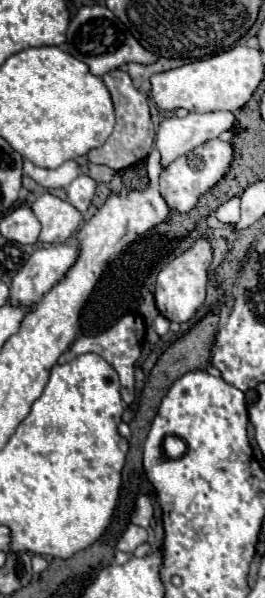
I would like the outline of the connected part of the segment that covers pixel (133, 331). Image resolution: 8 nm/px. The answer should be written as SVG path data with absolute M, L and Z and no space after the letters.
M124 315L116 325L112 325L112 329L96 335L96 337L78 337L72 347L68 351L64 351L64 355L60 357L60 363L70 361L74 355L82 355L82 353L98 353L100 357L104 357L120 375L120 385L122 385L122 399L124 403L132 403L134 401L134 365L142 353L142 341L144 341L144 333L146 333L146 325L144 319L140 315Z

